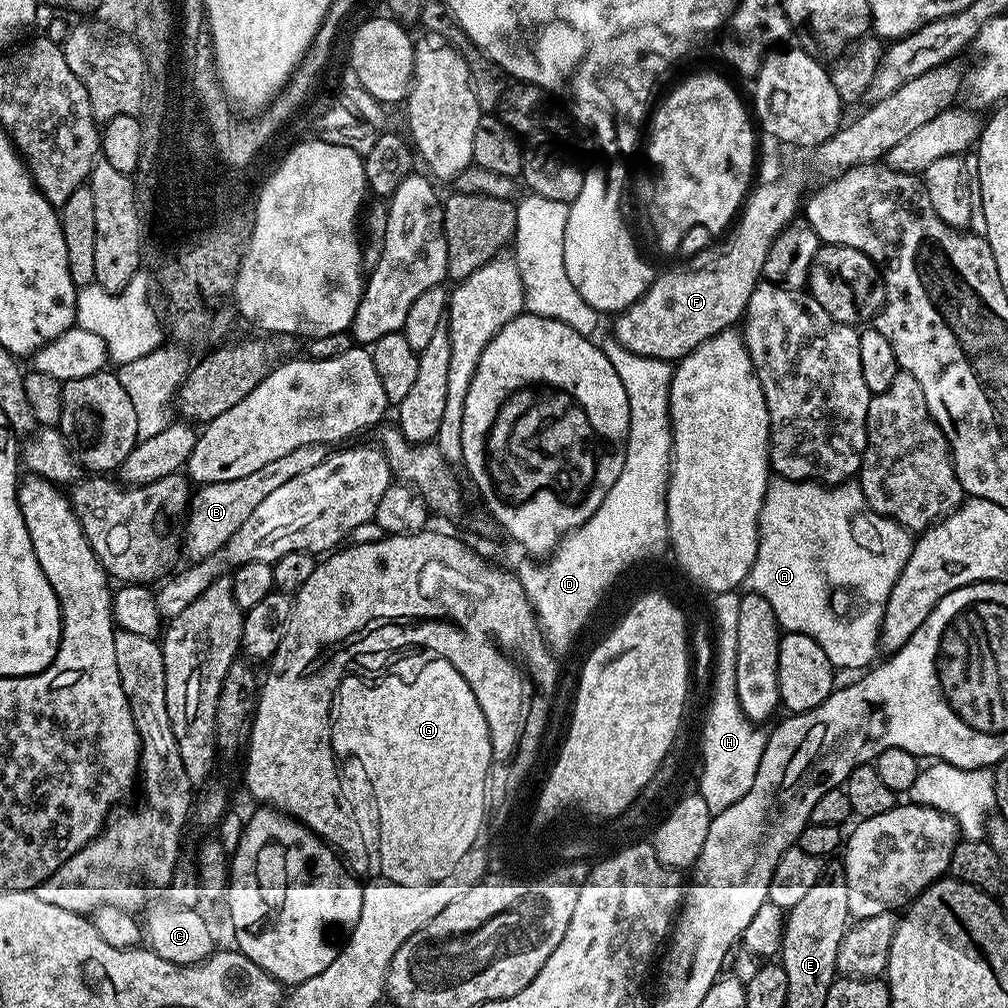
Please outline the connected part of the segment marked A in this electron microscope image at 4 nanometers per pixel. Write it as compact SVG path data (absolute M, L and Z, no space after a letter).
M772 478L768 481L768 489L764 495L762 508L760 510L760 529L758 530L758 554L754 566L750 570L746 581L751 591L757 592L770 602L771 609L778 618L781 629L784 632L797 632L806 634L826 650L826 658L830 658L833 669L860 668L864 670L877 659L878 645L880 643L880 623L886 610L886 602L890 598L890 590L894 590L894 582L898 582L898 576L906 566L906 562L912 553L914 543L913 533L885 516L869 508L866 498L862 494L859 483L845 482L835 486L825 486L815 482L801 482L799 480L786 480L783 478Z

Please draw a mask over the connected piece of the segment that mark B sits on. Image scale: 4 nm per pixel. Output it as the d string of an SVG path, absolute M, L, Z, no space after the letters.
M325 445L302 446L297 450L292 450L285 457L278 458L277 461L270 462L269 465L262 466L261 469L254 470L251 474L246 474L243 478L199 487L189 503L184 520L184 523L186 522L184 536L182 532L182 550L183 553L185 550L189 557L188 560L192 562L202 560L220 549L242 526L242 522L246 522L247 518L254 514L255 507L271 491L278 490L283 483L297 477L298 474L312 470L327 455L328 450Z

